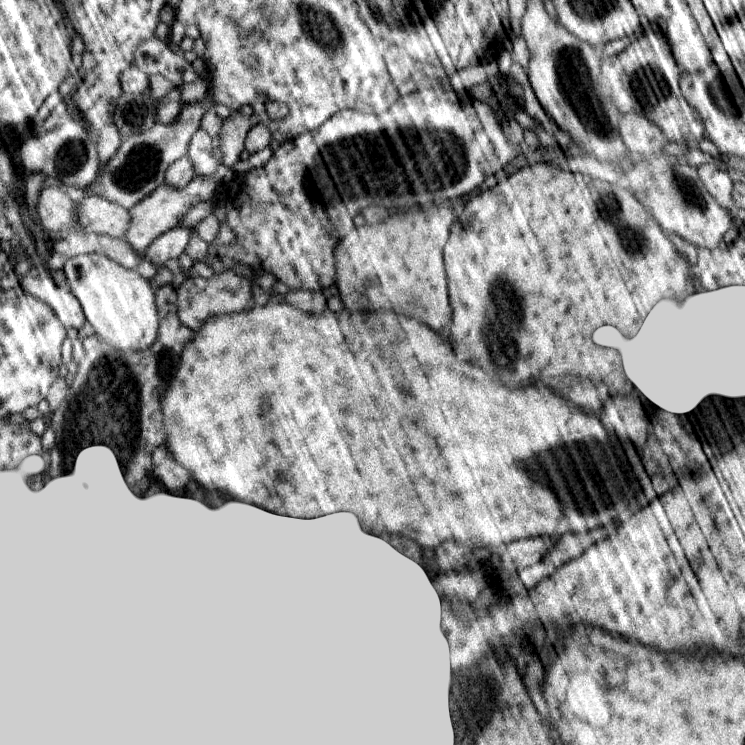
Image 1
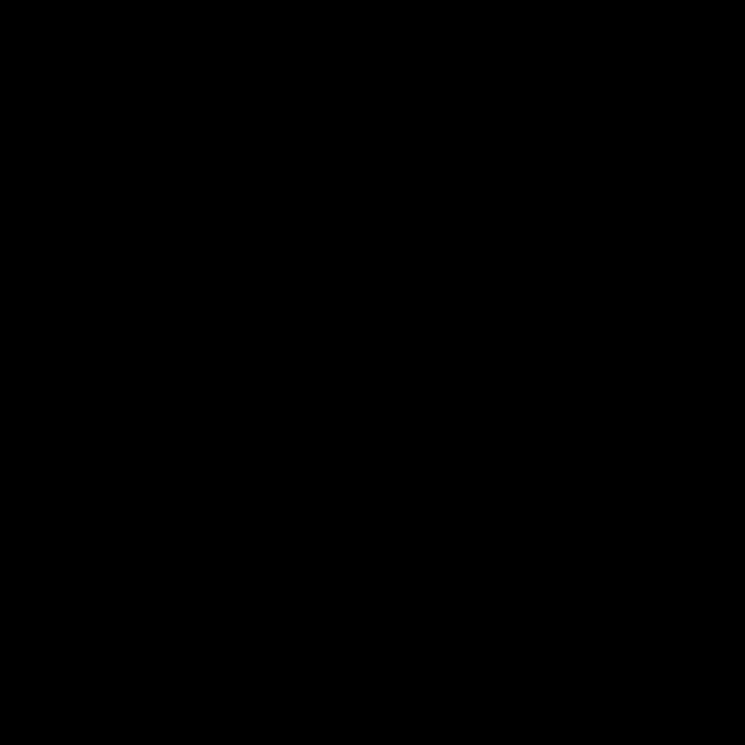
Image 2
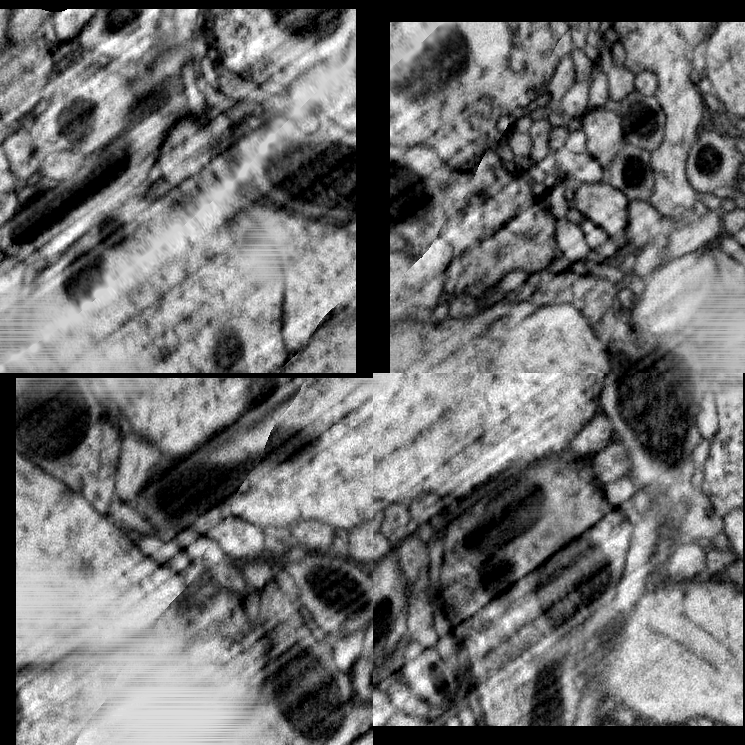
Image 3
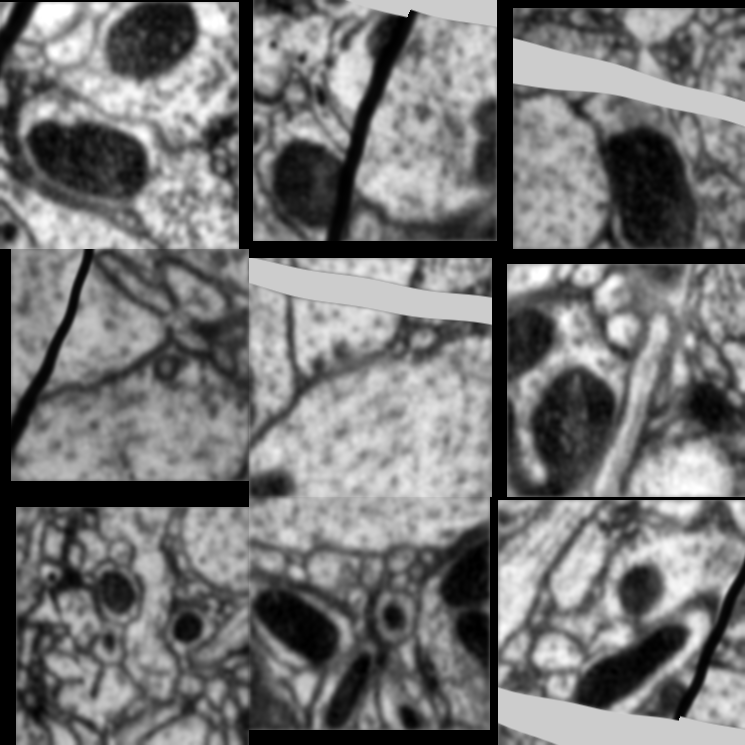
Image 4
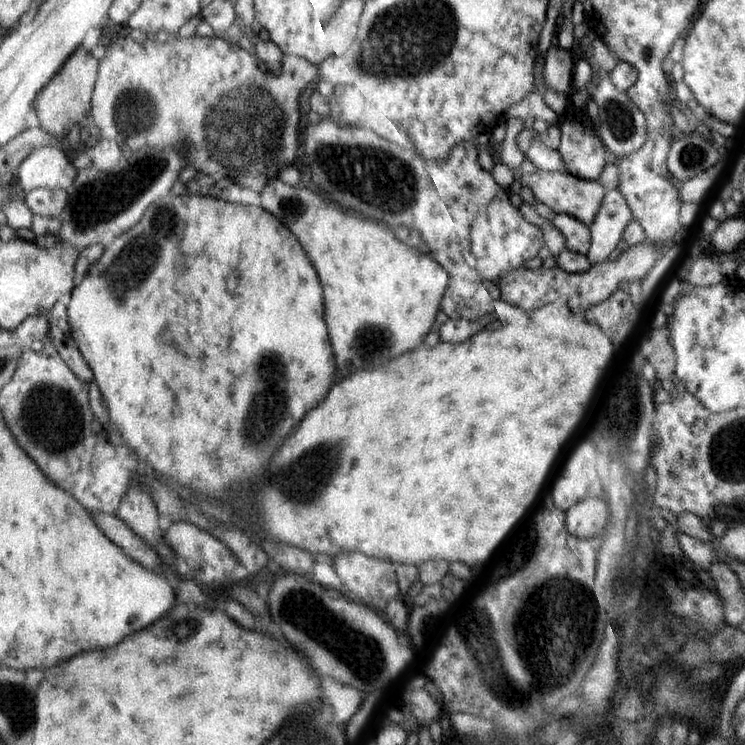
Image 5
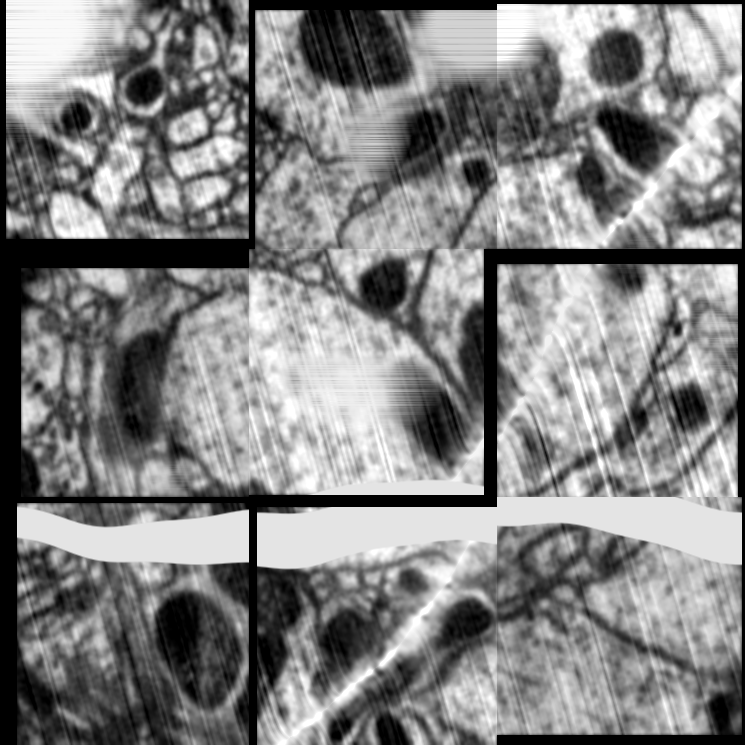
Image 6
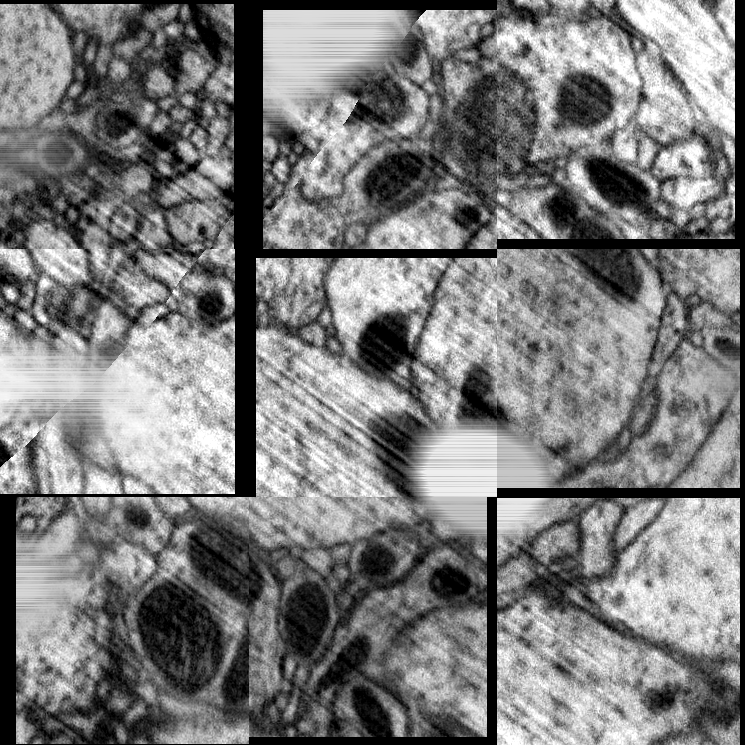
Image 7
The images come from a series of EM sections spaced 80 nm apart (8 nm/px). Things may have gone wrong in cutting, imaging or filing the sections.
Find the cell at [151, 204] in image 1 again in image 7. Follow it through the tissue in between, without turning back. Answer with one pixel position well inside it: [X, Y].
[214, 176]

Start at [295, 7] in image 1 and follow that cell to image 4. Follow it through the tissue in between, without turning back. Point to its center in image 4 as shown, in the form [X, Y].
[189, 47]

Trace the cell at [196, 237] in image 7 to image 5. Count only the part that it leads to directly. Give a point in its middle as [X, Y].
[576, 235]

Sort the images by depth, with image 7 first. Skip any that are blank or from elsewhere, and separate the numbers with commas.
7, 6, 5, 4, 3, 1

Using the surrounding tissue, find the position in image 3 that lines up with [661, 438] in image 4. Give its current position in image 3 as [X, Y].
[664, 596]

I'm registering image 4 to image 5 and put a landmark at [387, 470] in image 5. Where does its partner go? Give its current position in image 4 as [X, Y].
[361, 490]

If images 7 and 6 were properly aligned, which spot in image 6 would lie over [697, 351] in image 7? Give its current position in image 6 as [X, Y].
[702, 355]

